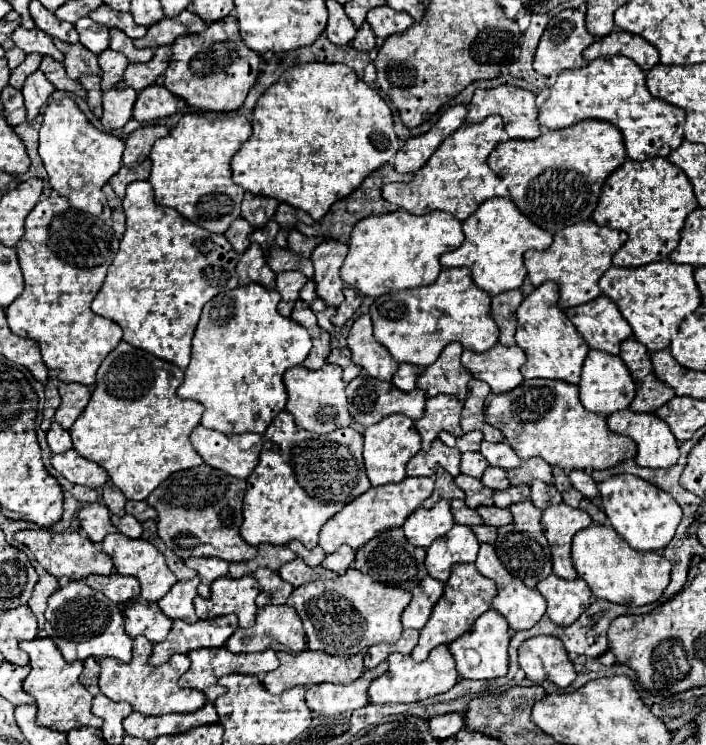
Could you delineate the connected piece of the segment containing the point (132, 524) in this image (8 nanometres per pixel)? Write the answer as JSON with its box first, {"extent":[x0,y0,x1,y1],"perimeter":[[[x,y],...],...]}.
{"extent":[111,515,141,537],"perimeter":[[[111,515],[111,521],[113,525],[127,537],[141,537],[141,523],[133,517],[133,515],[123,515],[123,517],[117,517],[117,515]]]}

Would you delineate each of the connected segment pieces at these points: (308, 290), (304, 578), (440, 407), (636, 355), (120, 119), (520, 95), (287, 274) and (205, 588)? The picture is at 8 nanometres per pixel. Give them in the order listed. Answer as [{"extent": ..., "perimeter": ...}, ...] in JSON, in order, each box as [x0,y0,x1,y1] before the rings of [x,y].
[{"extent":[301,281,321,309],"perimeter":[[[309,281],[309,283],[303,287],[301,299],[303,299],[311,309],[315,309],[317,305],[321,305],[321,303],[317,303],[319,299],[317,299],[317,295],[315,295],[315,285],[313,285],[313,281]]]},{"extent":[279,557,337,587],"perimeter":[[[297,557],[295,561],[291,561],[291,563],[285,563],[285,565],[279,569],[279,575],[281,575],[287,583],[291,583],[293,587],[301,587],[301,585],[311,583],[311,581],[317,581],[317,579],[327,581],[327,579],[335,579],[335,577],[337,577],[337,573],[327,571],[327,569],[323,569],[323,567],[315,567],[315,569],[307,567],[307,565],[303,563],[303,559],[299,559],[299,557]]]},{"extent":[415,395,463,451],"perimeter":[[[439,395],[439,397],[427,399],[425,415],[415,421],[415,427],[423,439],[423,443],[421,443],[423,451],[431,449],[433,439],[437,439],[437,435],[441,431],[447,431],[455,437],[459,437],[463,433],[461,425],[459,425],[461,407],[463,407],[463,403],[451,395]]]},{"extent":[619,337,675,413],"perimeter":[[[629,337],[621,343],[619,357],[629,367],[631,377],[637,385],[637,395],[635,395],[633,403],[629,405],[631,411],[653,413],[663,403],[667,403],[669,399],[675,397],[673,389],[655,377],[653,365],[651,365],[651,355],[649,355],[647,347],[643,347],[635,337]]]},{"extent":[101,85,137,129],"perimeter":[[[115,85],[109,91],[103,91],[103,117],[101,123],[105,129],[123,127],[133,115],[133,103],[137,99],[137,91],[129,85]]]},{"extent":[467,85,539,139],"perimeter":[[[501,85],[493,89],[477,89],[471,103],[467,105],[467,123],[479,123],[487,115],[501,115],[505,121],[505,129],[509,139],[535,139],[539,135],[539,123],[537,123],[537,105],[535,105],[535,95],[527,89],[513,87],[513,85]]]},{"extent":[277,271,307,317],"perimeter":[[[283,271],[277,275],[277,291],[281,293],[281,301],[277,305],[277,311],[283,317],[291,315],[291,309],[295,301],[299,299],[301,287],[307,283],[307,277],[299,271]]]},{"extent":[185,557,229,597],"perimeter":[[[189,557],[189,559],[185,559],[185,565],[195,569],[197,575],[201,577],[201,583],[199,583],[199,595],[201,597],[209,597],[211,583],[217,577],[227,575],[227,569],[229,569],[229,563],[225,563],[217,557]]]}]

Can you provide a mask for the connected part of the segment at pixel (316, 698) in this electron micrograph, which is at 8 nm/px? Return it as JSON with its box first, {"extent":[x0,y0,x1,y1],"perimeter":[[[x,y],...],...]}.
{"extent":[307,663,387,715],"perimeter":[[[387,663],[377,665],[375,669],[367,669],[357,681],[351,685],[333,685],[319,683],[307,689],[307,707],[317,715],[339,715],[345,711],[361,709],[369,703],[367,687],[369,683],[387,671]]]}

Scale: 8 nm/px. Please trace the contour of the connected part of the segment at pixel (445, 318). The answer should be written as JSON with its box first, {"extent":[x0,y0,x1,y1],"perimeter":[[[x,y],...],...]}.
{"extent":[371,267,499,367],"perimeter":[[[467,267],[443,269],[433,285],[387,293],[373,301],[371,319],[375,339],[387,347],[399,363],[429,367],[443,347],[459,341],[473,353],[485,353],[497,345],[499,329],[491,319],[491,297],[479,289]]]}

